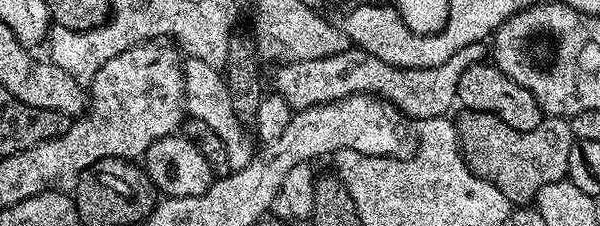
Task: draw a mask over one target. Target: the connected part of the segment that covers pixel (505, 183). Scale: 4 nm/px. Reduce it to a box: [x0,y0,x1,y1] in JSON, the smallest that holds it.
[455,109,575,204]

